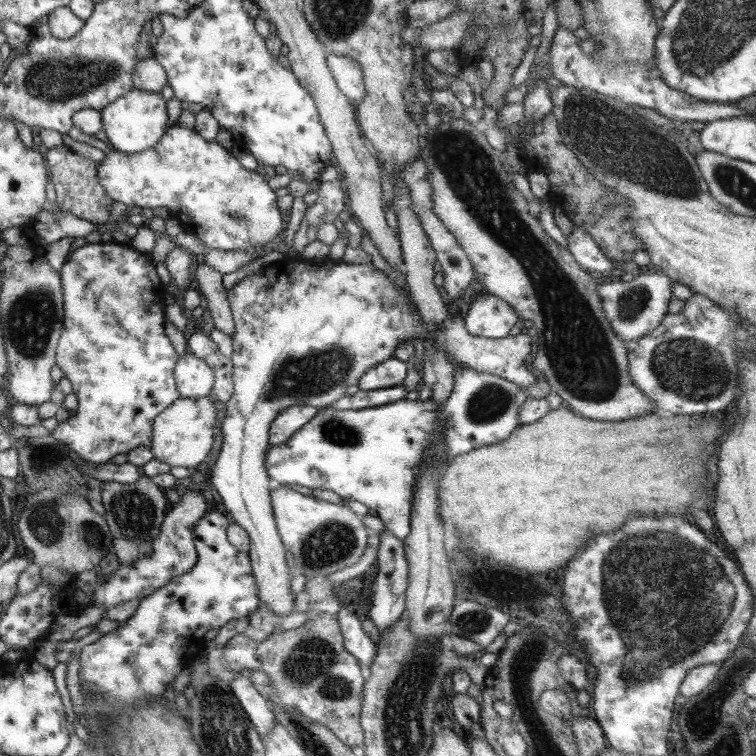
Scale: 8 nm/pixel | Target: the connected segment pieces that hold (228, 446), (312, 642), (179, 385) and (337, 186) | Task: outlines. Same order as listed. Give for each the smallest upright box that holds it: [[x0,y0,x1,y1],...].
[[208,257,537,616],[221,613,365,748],[173,352,214,397],[291,177,345,252]]

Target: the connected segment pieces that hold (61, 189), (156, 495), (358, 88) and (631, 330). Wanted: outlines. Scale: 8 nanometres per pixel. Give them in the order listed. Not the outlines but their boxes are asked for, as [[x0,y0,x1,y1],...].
[[44,146,113,224],[100,473,170,564],[326,55,366,106],[596,269,673,343]]

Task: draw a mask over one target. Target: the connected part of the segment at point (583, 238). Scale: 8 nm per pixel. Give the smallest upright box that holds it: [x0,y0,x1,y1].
[566,226,616,274]

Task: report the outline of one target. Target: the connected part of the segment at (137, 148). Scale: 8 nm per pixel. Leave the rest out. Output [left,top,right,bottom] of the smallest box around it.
[100,88,167,154]

